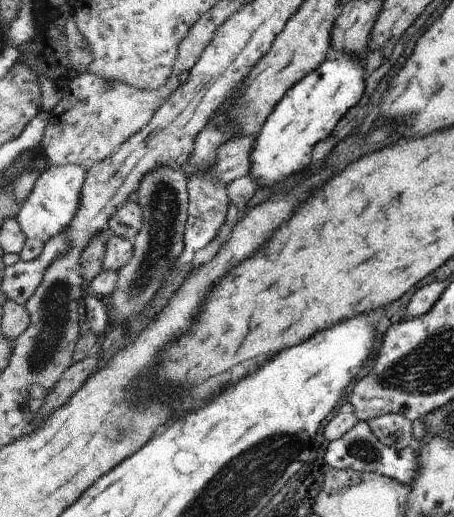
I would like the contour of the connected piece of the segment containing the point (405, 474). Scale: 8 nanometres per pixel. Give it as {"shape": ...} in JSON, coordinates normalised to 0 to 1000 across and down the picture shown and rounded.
{"shape":[[[793,814],[753,845],[731,851],[714,876],[714,888],[722,903],[736,903],[736,907],[778,907],[782,913],[833,911],[835,917],[874,926],[892,938],[901,938],[910,928],[921,903],[919,880],[907,863],[888,870],[855,865],[819,838],[808,816]]]}

